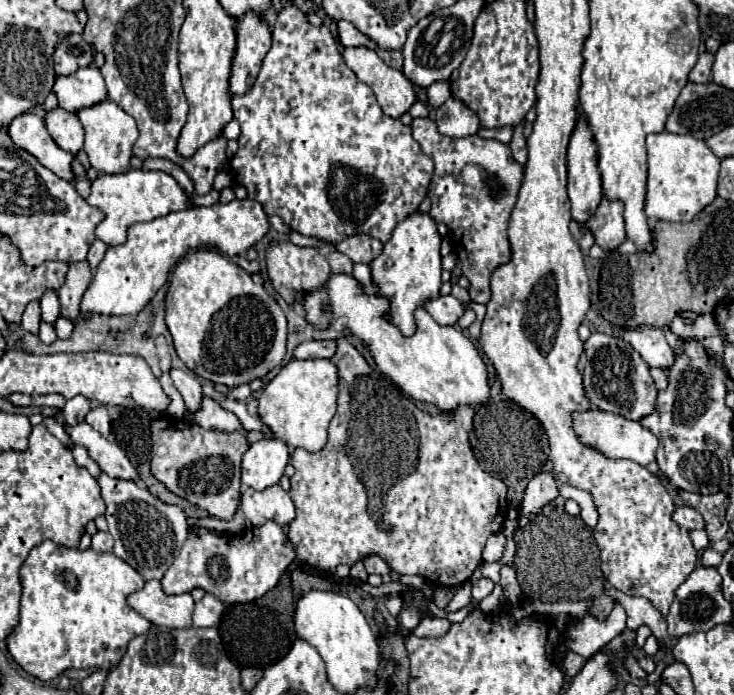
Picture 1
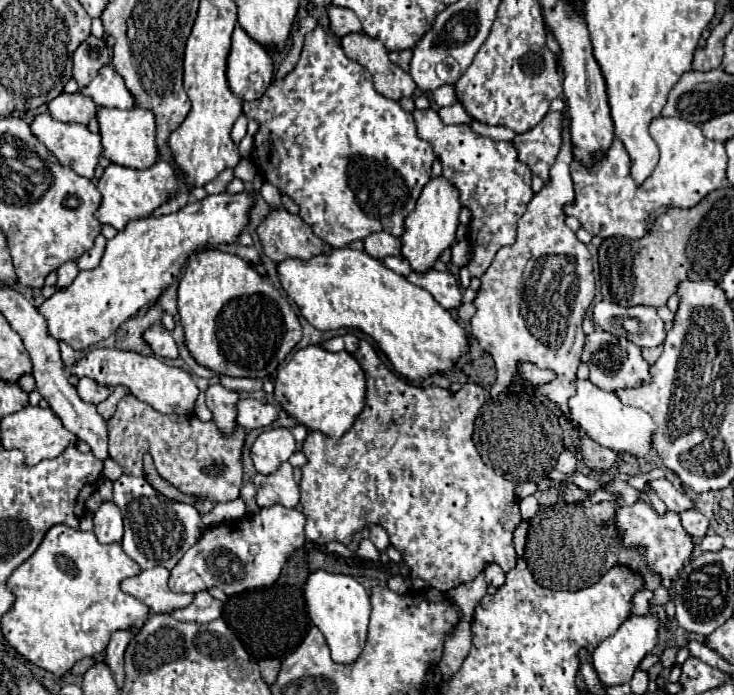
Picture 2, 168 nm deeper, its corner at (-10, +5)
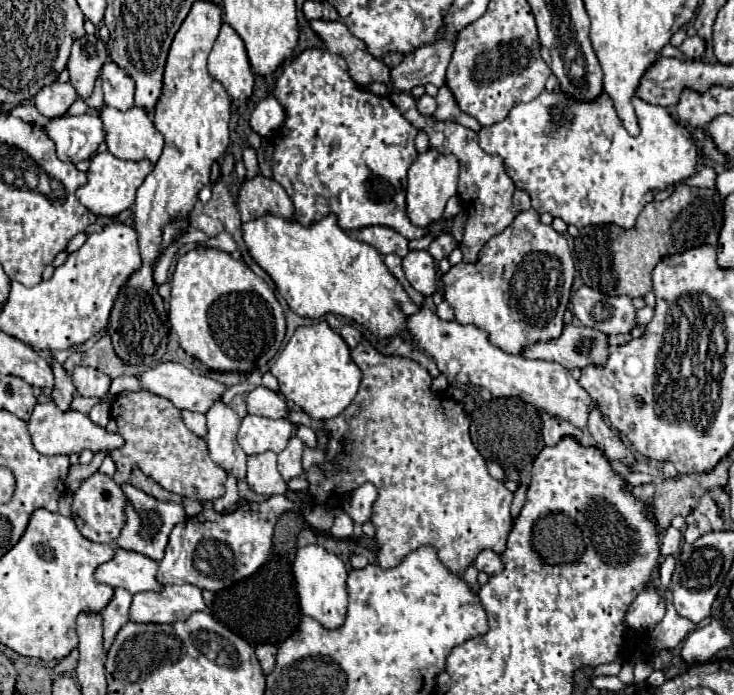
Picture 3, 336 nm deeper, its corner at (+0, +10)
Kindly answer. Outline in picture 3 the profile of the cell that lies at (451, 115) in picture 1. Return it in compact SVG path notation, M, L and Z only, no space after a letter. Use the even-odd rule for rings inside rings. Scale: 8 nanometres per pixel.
M423 94L423 96L417 100L417 110L419 110L423 116L433 116L435 110L437 110L435 98L431 98L429 94Z

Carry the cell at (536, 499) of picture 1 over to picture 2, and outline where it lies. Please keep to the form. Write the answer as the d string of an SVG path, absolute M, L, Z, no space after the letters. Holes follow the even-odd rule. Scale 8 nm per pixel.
M565 447L565 449L561 451L561 455L559 455L557 469L563 471L563 473L573 473L573 471L577 469L577 465L579 465L579 461L577 461L577 457L575 457L575 449Z

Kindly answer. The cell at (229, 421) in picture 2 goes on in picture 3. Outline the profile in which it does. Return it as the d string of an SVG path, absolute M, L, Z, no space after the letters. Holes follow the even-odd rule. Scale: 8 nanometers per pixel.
M217 400L205 412L205 416L207 416L207 430L209 430L205 442L209 446L211 458L227 472L233 472L237 478L245 478L247 456L237 444L241 416L223 400Z

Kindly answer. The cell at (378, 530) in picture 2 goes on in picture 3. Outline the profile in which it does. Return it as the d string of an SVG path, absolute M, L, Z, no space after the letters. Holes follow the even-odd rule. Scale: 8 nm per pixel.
M363 484L343 500L343 510L353 518L355 524L371 522L371 506L377 498L373 484Z

